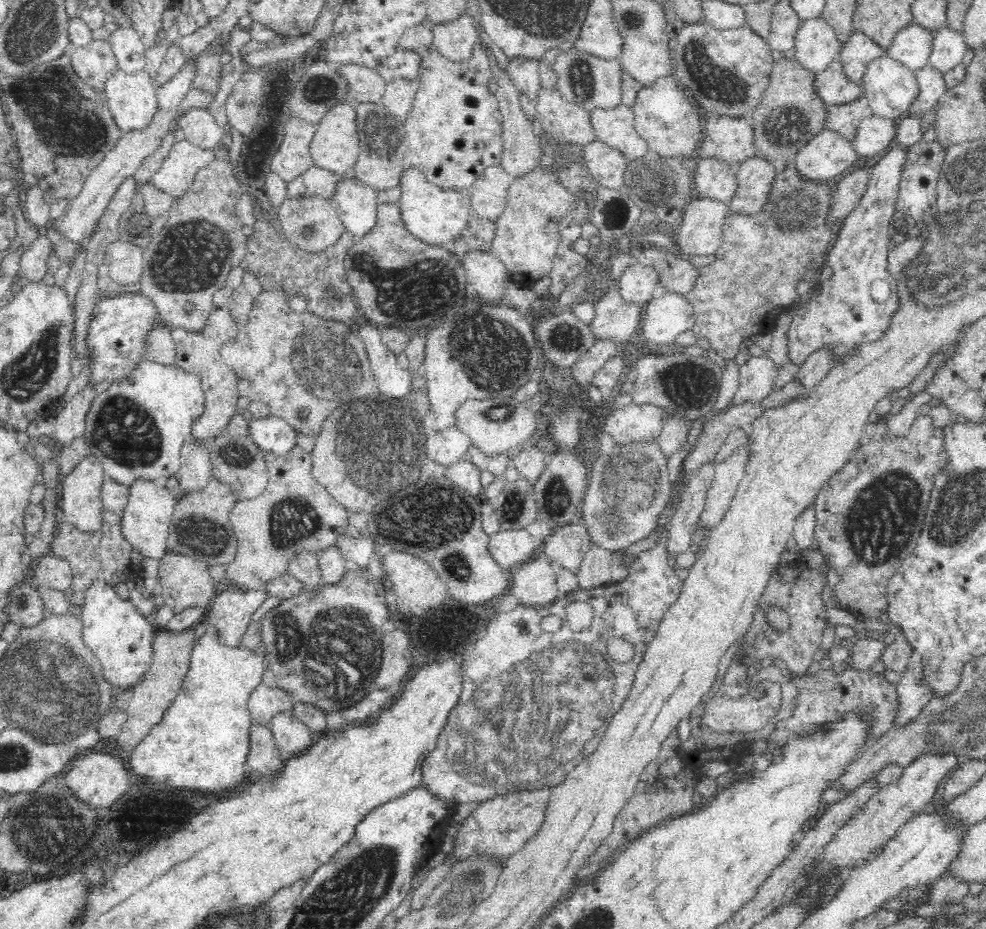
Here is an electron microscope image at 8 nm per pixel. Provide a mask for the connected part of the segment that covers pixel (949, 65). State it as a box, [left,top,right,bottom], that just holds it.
[929,25,967,73]

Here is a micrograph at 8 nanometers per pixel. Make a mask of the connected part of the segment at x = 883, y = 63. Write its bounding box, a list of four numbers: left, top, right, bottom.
[860,53,919,120]

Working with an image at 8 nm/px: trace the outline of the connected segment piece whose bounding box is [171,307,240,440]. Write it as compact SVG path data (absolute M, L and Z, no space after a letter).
M227 307L210 312L205 325L199 331L185 329L171 329L175 342L175 362L186 371L198 374L201 377L205 400L203 411L198 415L191 426L191 436L207 440L221 433L226 433L226 427L232 416L237 413L237 400L240 397L237 391L237 381L234 371L225 363L219 348L222 343L233 339L237 333L238 324L234 322Z

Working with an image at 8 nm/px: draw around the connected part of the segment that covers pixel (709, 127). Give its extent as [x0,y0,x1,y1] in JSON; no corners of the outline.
[697,116,756,162]

